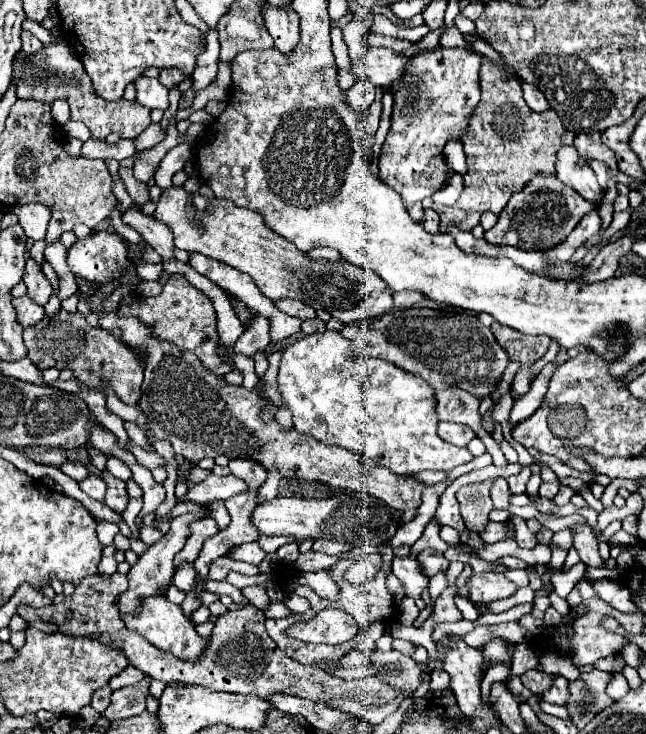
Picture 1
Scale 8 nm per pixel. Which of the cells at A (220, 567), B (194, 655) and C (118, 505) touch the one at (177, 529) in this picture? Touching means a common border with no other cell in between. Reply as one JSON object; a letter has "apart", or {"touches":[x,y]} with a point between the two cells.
{"A":"apart","B":{"touches":[142,606]},"C":"apart"}

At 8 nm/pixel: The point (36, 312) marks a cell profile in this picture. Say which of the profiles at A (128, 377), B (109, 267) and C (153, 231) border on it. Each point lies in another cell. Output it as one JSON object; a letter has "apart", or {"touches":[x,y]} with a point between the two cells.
{"A":{"touches":[33,324]},"B":"apart","C":"apart"}

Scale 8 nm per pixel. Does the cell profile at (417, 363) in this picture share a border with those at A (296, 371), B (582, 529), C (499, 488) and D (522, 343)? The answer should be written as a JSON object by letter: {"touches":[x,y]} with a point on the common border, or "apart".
{"A":{"touches":[394,365]},"B":"apart","C":"apart","D":{"touches":[500,344]}}

